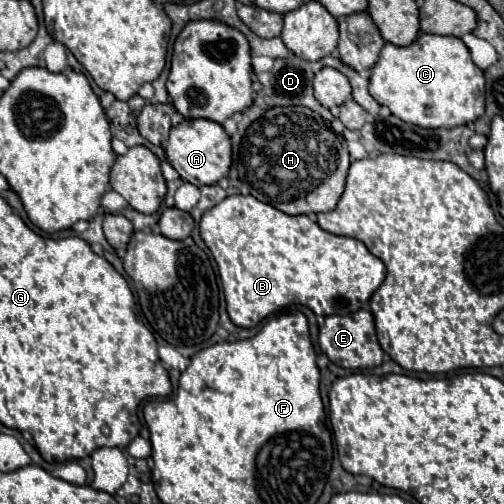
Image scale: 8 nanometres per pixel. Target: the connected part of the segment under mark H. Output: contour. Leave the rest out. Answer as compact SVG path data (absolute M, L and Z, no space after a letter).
M288 106L288 108L270 108L264 116L252 122L242 138L238 152L238 174L244 184L248 184L250 194L284 214L320 214L336 208L348 174L348 150L340 134L330 130L330 126L306 106Z

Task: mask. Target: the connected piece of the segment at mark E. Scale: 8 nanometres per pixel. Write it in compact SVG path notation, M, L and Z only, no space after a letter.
M358 310L348 316L326 316L323 326L320 326L318 344L320 344L320 350L330 358L330 362L350 370L376 368L382 364L382 356L384 356L376 338L374 318L368 310Z

